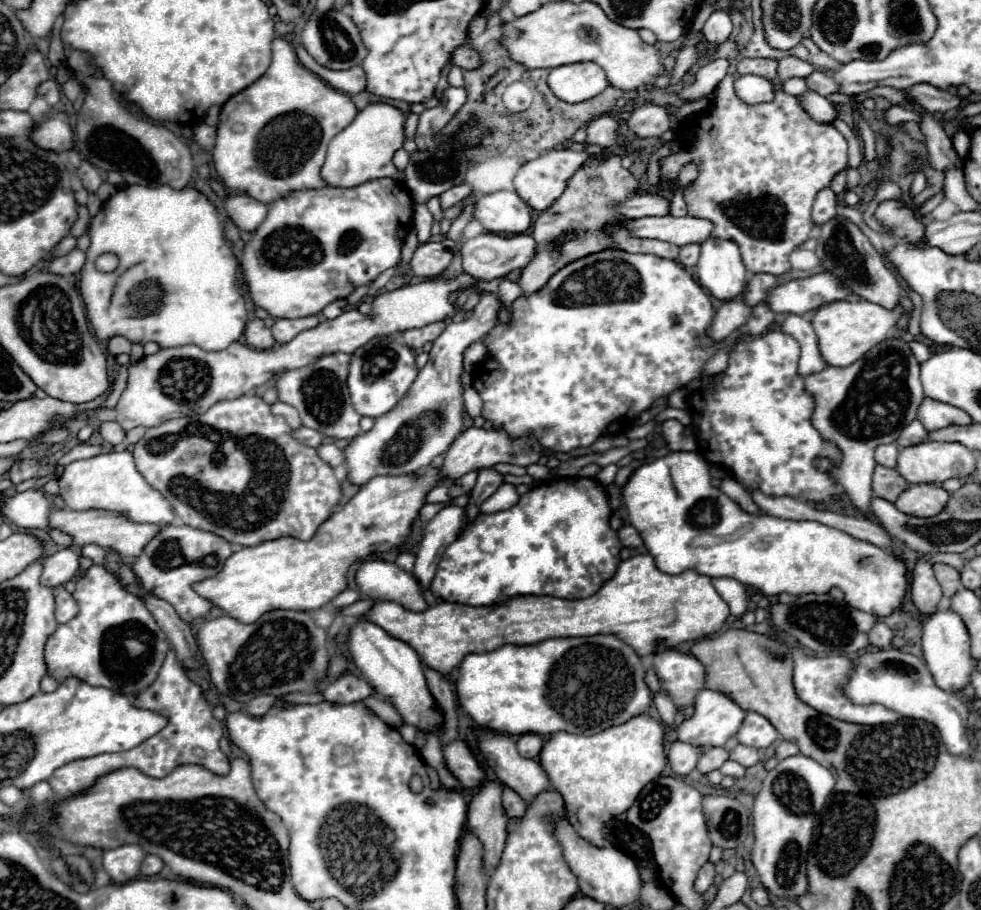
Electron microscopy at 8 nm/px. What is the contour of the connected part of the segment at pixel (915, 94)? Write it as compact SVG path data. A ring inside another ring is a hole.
M916 84L908 90L908 98L916 98L924 110L932 110L936 114L944 114L948 110L954 110L962 104L960 96L952 96L946 90L936 90L934 86L928 84Z

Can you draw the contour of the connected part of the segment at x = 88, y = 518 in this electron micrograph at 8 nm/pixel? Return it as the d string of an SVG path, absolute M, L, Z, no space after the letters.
M52 508L48 514L48 526L72 536L74 546L78 546L78 548L82 548L86 544L98 544L104 550L112 550L122 558L136 558L136 554L140 554L140 550L148 544L148 538L154 538L156 530L160 530L160 526L128 522L128 518L120 518L118 514L108 514L106 510L74 512L74 510L66 510L66 508Z

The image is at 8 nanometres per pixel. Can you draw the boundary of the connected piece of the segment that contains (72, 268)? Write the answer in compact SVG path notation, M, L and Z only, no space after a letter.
M74 248L72 252L54 258L50 262L48 270L54 274L60 274L60 276L72 276L72 274L80 272L82 266L84 266L84 252L80 248Z

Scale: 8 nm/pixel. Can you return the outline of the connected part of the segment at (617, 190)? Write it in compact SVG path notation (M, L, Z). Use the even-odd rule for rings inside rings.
M608 154L602 160L590 156L568 180L562 196L556 198L552 206L546 208L534 222L532 238L536 240L536 252L532 260L524 266L520 276L520 286L524 294L534 294L536 290L540 290L540 286L544 286L544 282L548 282L548 278L552 278L552 274L556 274L566 264L612 246L626 252L646 252L646 254L656 254L660 258L676 260L678 258L676 246L662 240L632 236L630 230L626 228L626 222L630 218L624 218L616 212L616 204L640 192L642 192L640 182L634 178L634 174L630 174L630 170L622 168L622 158L618 154ZM604 226L618 226L618 228L604 230ZM566 232L572 232L572 236L564 238ZM562 238L564 242L558 242Z

